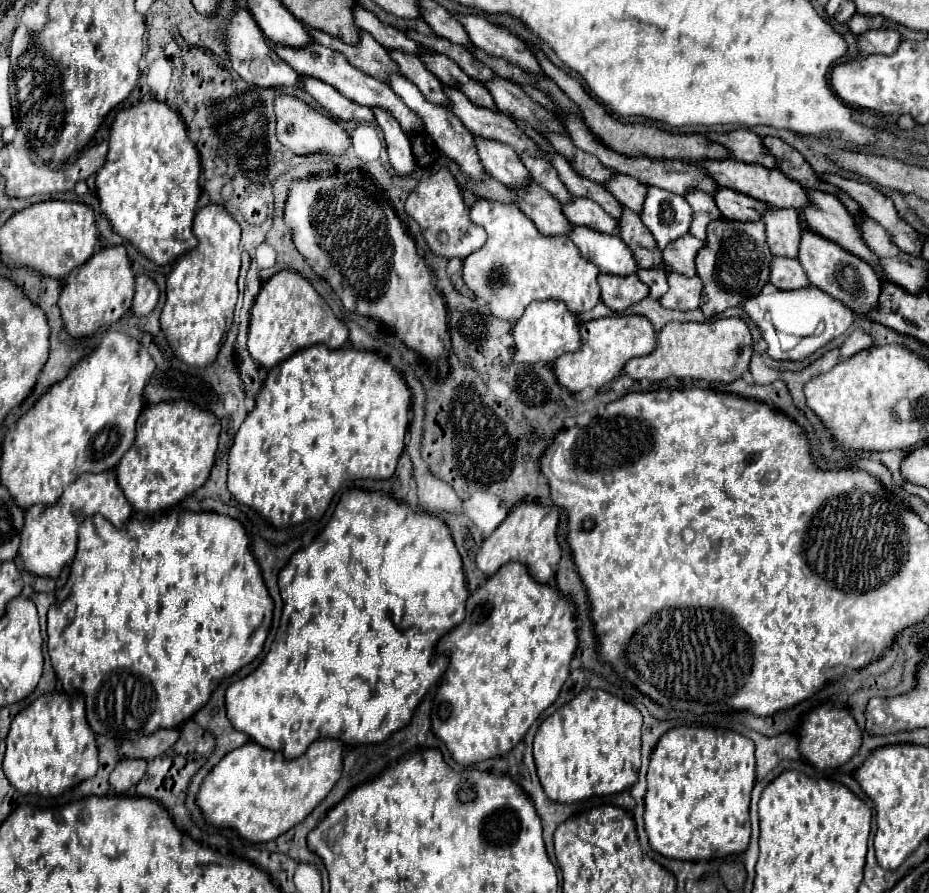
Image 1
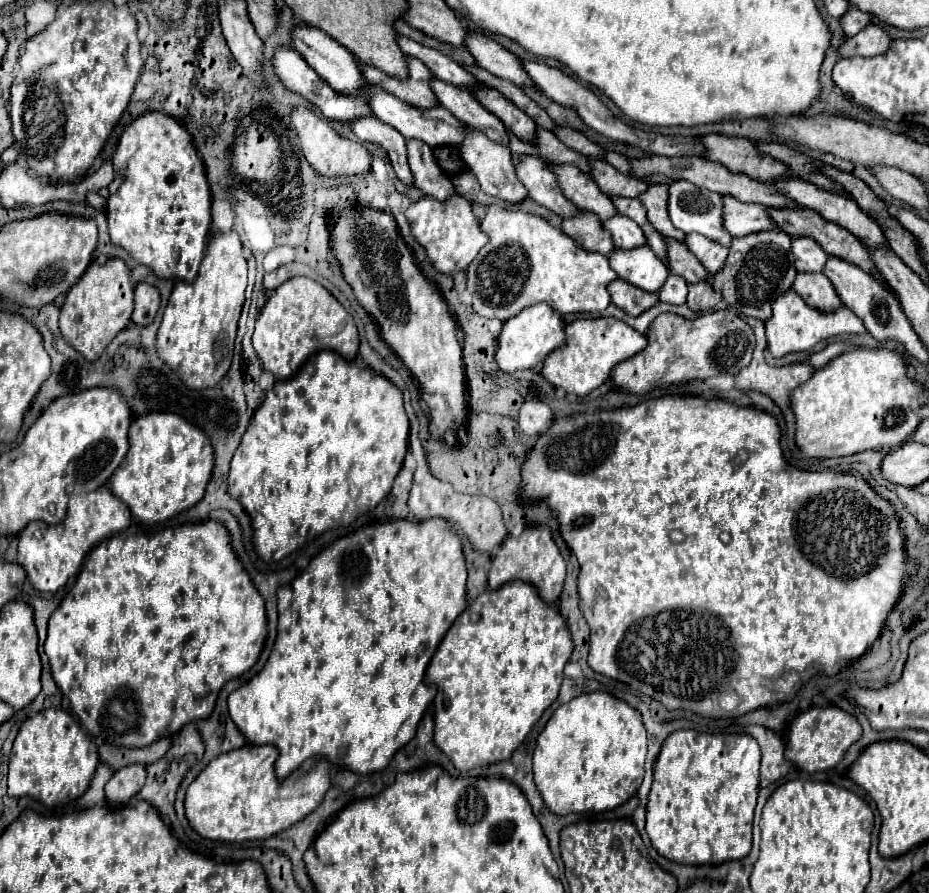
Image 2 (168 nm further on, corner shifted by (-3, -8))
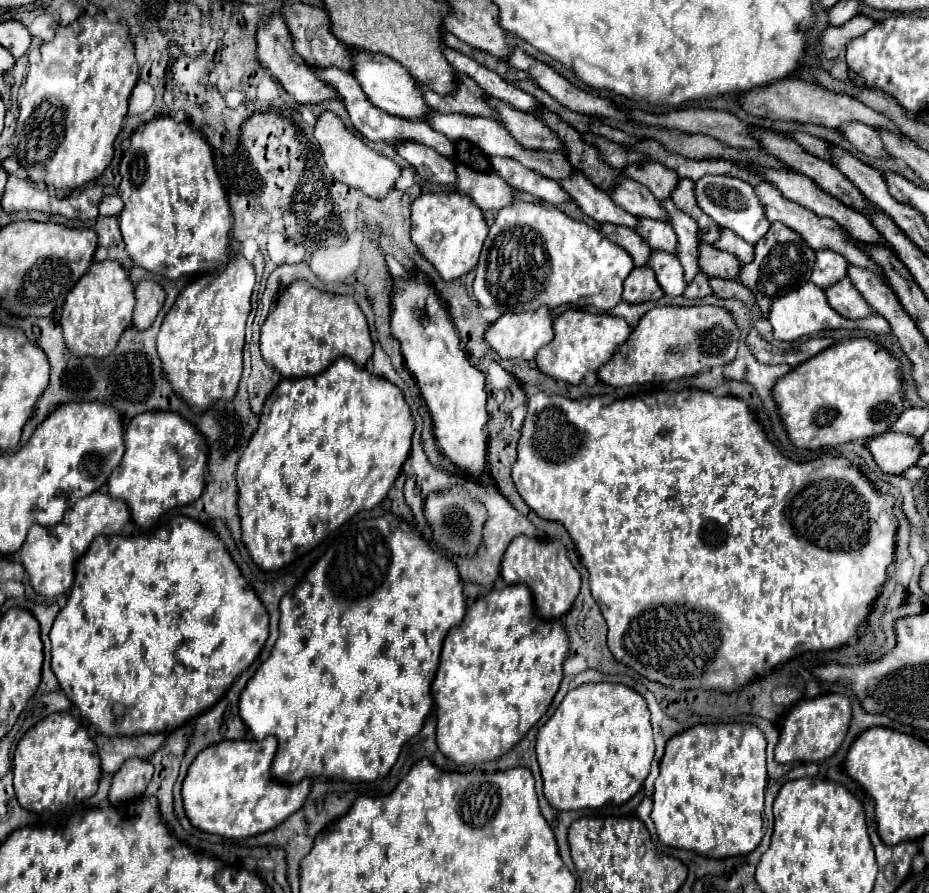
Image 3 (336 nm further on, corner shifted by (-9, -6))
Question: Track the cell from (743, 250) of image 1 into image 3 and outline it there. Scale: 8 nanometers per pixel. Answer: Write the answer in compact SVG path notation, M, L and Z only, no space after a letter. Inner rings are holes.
M776 222L756 242L754 260L750 264L744 264L744 268L740 268L738 280L756 296L756 304L760 306L760 312L768 316L774 298L780 298L810 280L812 266L814 266L814 250L800 236L796 236L796 232Z

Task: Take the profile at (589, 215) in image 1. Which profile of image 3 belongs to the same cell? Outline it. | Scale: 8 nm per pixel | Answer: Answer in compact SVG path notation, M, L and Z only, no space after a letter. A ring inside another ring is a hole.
M640 218L636 232L644 242L648 242L654 250L674 252L676 250L676 236L672 236L672 228L664 220L648 220Z

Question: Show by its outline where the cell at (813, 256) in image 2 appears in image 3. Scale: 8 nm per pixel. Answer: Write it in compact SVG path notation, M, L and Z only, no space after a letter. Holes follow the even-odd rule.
M828 248L816 250L816 262L814 262L814 270L812 270L810 280L816 286L826 288L846 276L846 266L848 266L848 262L838 252L832 252Z

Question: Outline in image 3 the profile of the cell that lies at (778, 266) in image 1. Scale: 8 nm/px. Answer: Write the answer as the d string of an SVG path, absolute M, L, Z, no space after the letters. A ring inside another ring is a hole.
M842 278L836 284L824 288L824 294L828 298L830 308L834 308L844 318L864 318L872 314L866 300L860 296L860 292L856 292L848 278Z

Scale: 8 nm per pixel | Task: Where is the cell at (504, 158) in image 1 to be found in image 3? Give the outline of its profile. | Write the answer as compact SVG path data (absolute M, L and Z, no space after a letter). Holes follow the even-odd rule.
M572 172L568 178L558 180L558 184L564 188L564 192L568 192L568 196L578 204L578 208L592 220L636 228L638 218L620 210L620 206L612 204L610 196L604 190L592 186L582 172Z

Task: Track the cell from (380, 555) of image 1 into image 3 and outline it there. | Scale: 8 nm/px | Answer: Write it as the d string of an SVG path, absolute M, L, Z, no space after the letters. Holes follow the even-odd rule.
M396 516L346 522L332 534L328 546L304 580L282 598L278 644L240 696L240 718L252 736L278 738L272 774L282 782L318 776L348 782L384 778L402 746L420 732L430 712L430 682L442 640L466 614L456 564L436 554L408 522Z

